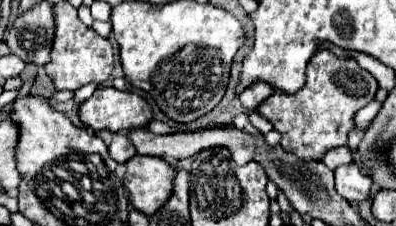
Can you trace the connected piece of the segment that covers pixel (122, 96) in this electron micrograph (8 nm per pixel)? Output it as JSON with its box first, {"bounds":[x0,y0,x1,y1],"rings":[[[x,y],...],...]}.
{"bounds":[79,87,151,131],"rings":[[[99,87],[79,105],[79,119],[93,131],[131,131],[145,127],[151,119],[151,107],[143,97],[115,87]]]}

